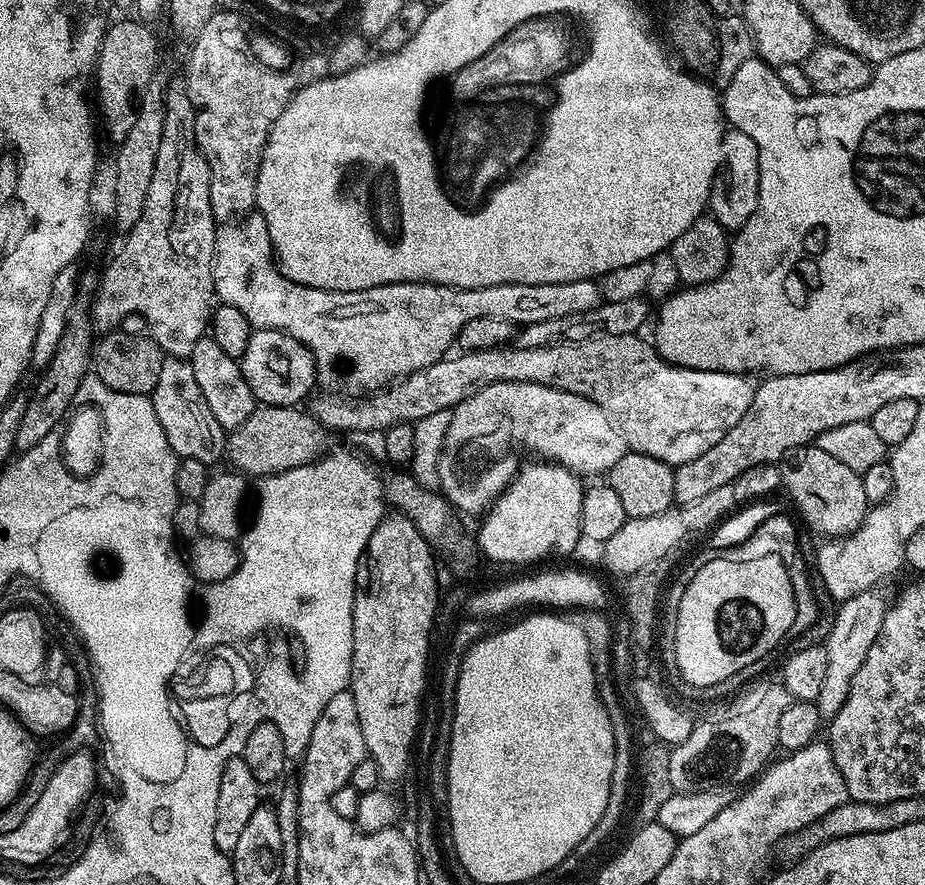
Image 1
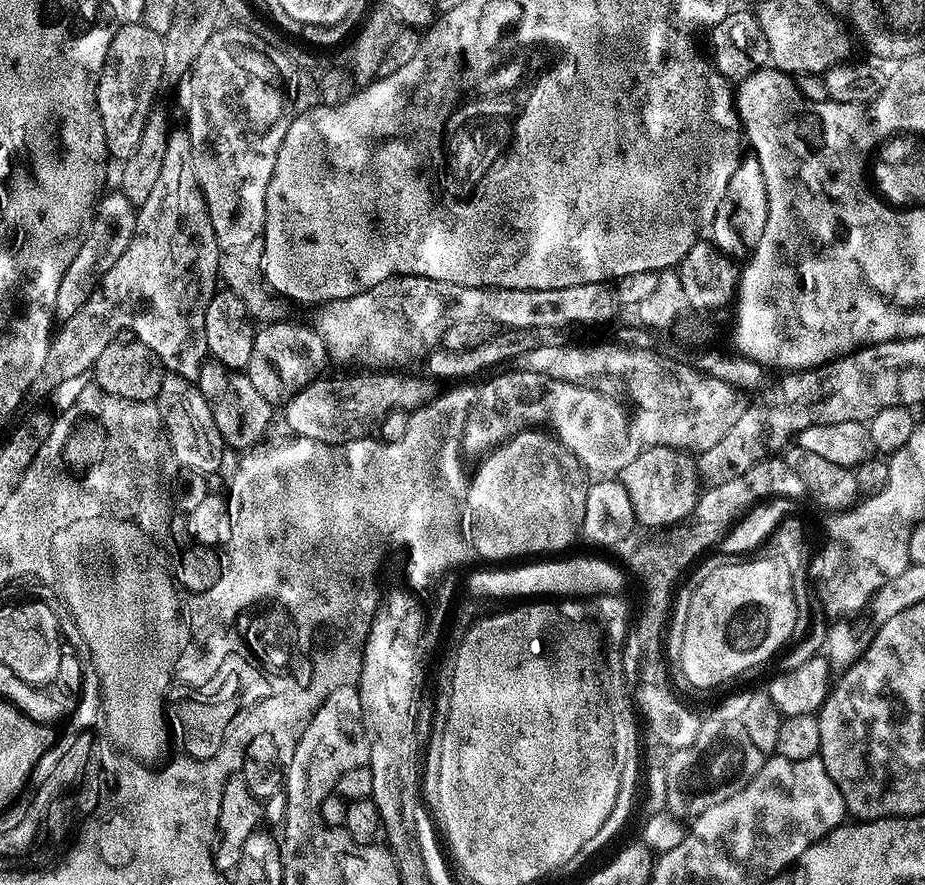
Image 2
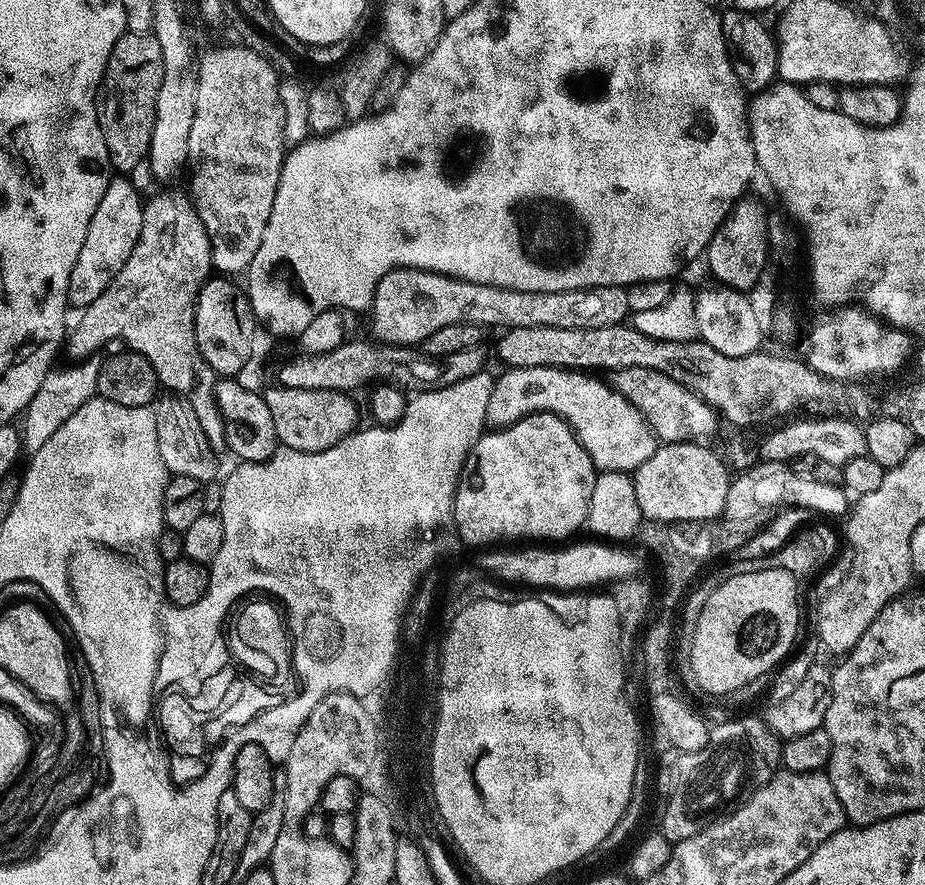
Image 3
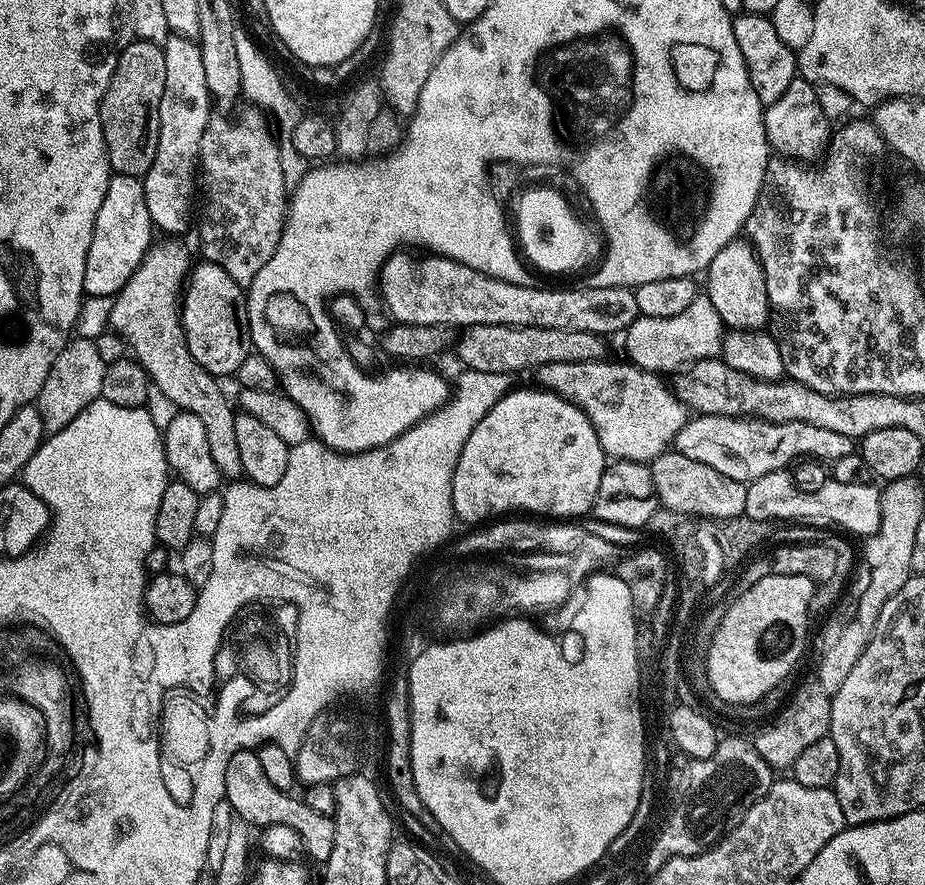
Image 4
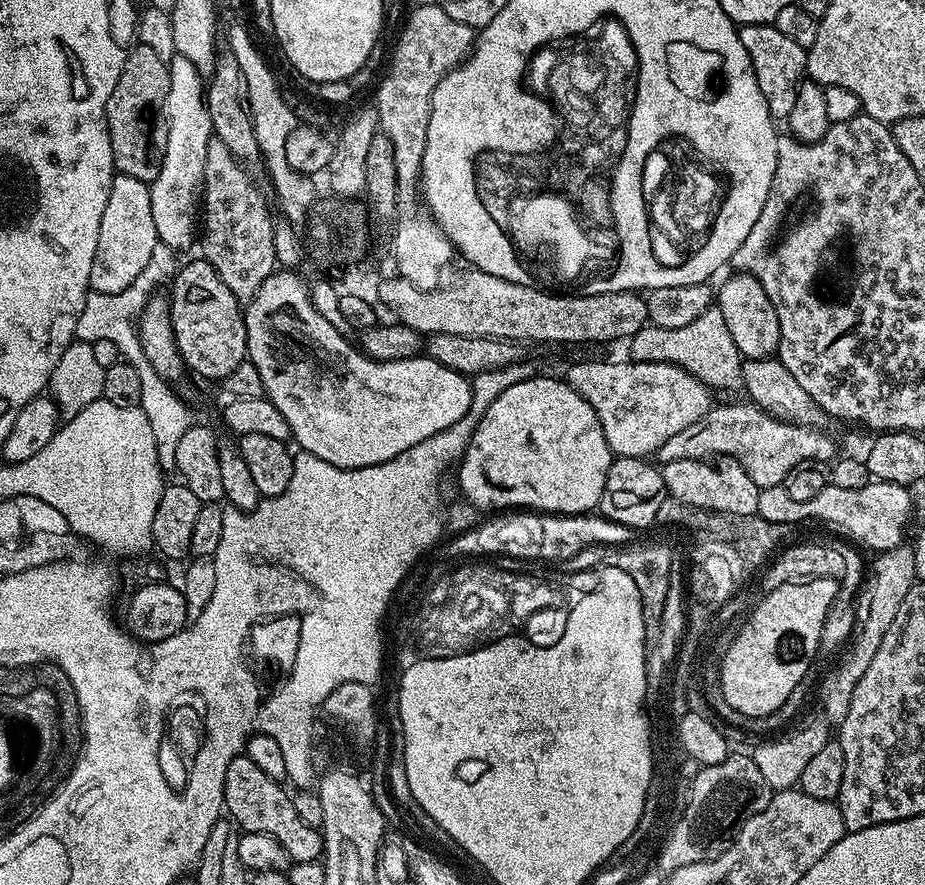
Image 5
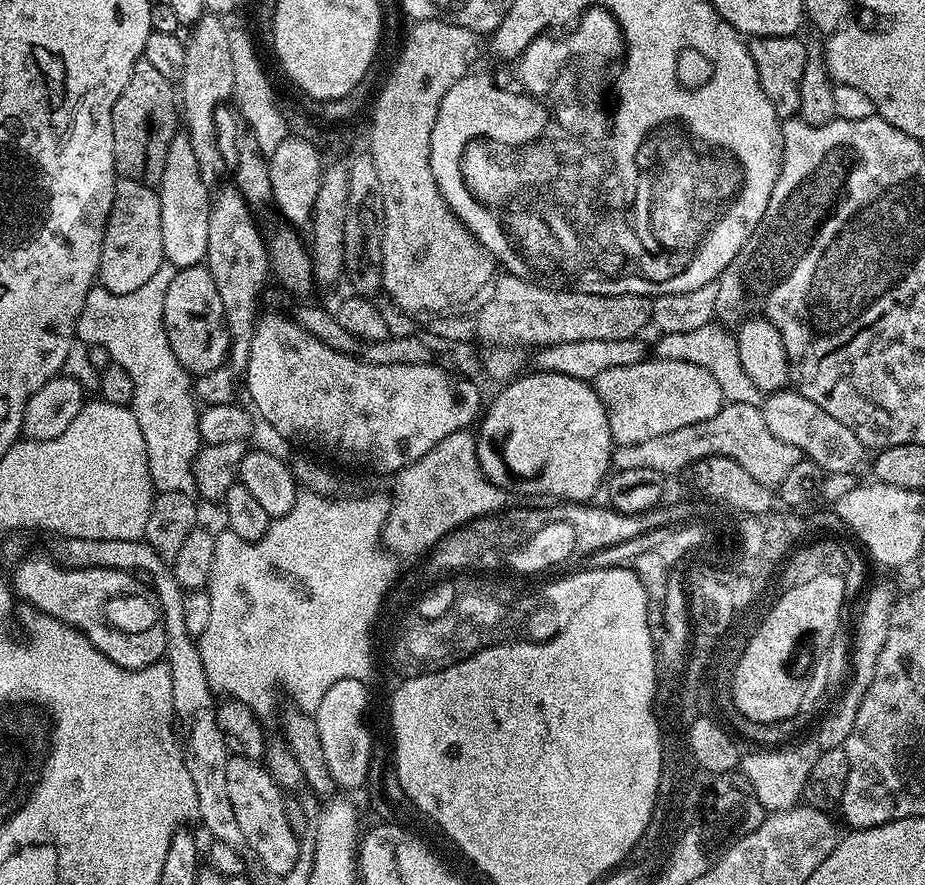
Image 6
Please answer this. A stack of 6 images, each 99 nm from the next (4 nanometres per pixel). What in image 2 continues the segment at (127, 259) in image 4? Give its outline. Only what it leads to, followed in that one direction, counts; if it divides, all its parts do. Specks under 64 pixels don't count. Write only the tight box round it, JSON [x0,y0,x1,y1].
[56,190,137,321]

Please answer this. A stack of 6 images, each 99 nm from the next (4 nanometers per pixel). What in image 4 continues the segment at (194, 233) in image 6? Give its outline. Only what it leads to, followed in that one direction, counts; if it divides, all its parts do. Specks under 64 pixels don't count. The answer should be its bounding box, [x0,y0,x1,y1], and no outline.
[142,34,214,234]

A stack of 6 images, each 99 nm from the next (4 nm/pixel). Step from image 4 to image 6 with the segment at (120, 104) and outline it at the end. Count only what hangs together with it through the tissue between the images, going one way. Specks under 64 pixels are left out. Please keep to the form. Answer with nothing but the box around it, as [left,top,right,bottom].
[112,58,178,185]

